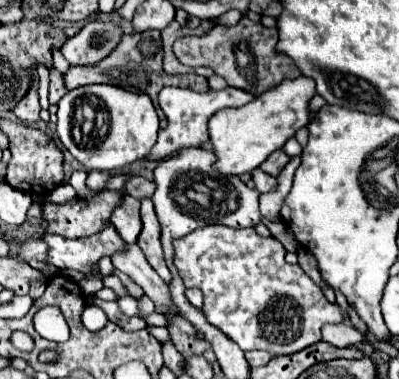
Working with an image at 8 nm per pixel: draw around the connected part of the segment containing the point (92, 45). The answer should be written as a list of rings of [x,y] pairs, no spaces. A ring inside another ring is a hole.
[[[93,19],[75,37],[67,39],[61,53],[71,65],[93,65],[105,59],[113,47],[117,47],[121,35],[121,25]]]

